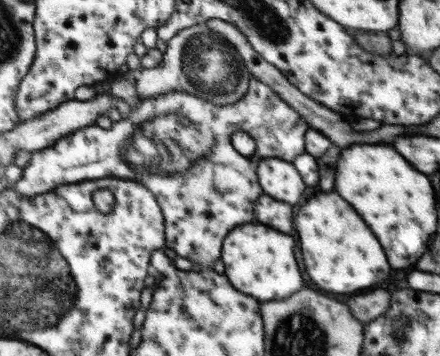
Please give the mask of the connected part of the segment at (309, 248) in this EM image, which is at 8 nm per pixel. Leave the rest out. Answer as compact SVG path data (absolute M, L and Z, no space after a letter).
M335 191L317 193L295 215L295 229L303 249L309 279L329 293L355 293L371 289L391 273L383 247L355 209Z

